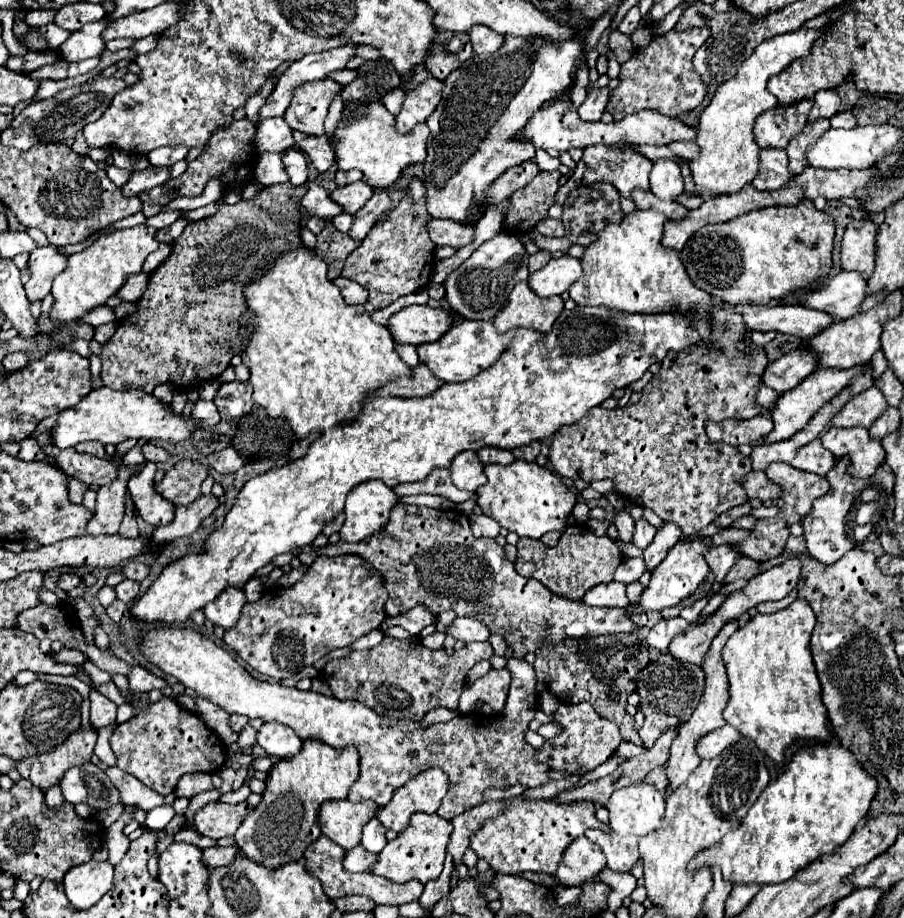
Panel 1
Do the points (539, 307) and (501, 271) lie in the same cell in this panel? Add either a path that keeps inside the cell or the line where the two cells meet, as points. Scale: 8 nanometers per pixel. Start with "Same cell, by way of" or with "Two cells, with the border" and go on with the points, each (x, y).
Two cells, with the border (493, 321), (497, 312), (506, 304), (507, 298), (513, 291), (515, 284), (520, 281), (528, 281)

